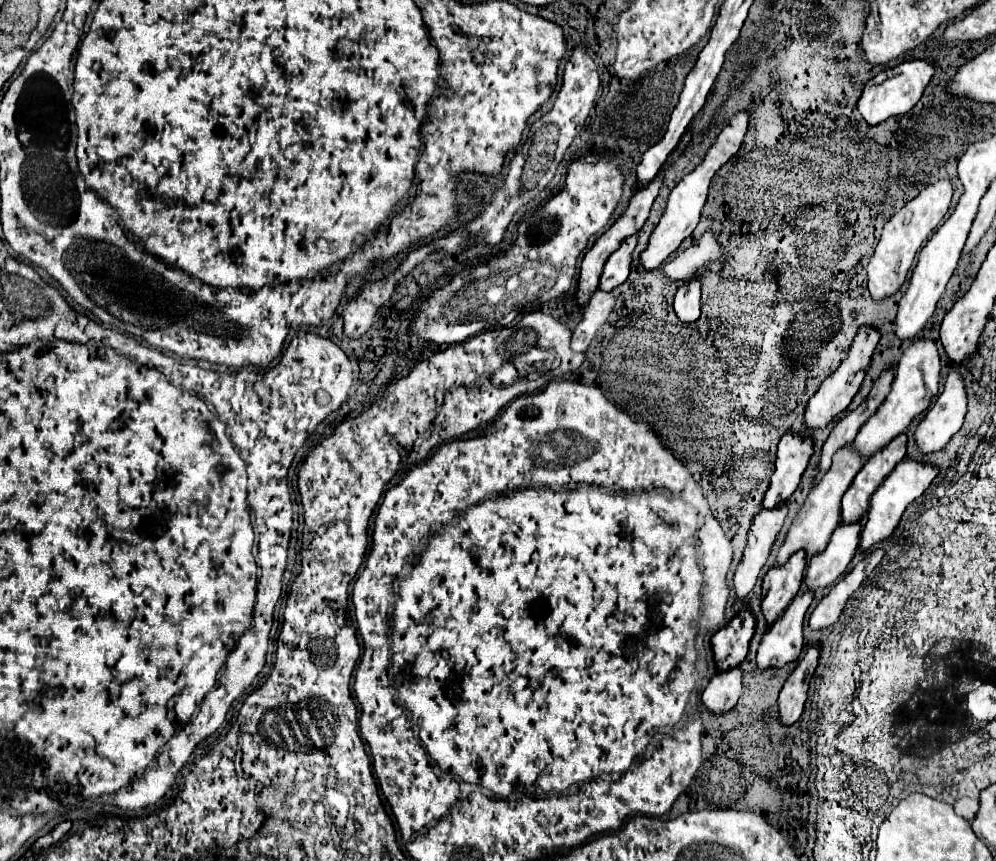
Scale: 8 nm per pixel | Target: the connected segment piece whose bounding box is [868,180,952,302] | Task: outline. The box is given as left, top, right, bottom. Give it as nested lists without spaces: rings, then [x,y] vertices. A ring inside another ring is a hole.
[[[940,180],[928,188],[924,188],[914,200],[910,200],[900,212],[896,212],[890,222],[882,230],[882,238],[874,250],[874,256],[868,264],[868,288],[874,302],[882,302],[894,296],[902,284],[906,282],[908,270],[912,268],[916,254],[926,244],[926,240],[934,234],[934,228],[942,222],[950,208],[952,186],[948,180]]]

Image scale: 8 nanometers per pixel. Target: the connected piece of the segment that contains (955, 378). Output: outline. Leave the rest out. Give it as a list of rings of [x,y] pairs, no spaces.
[[[950,372],[944,384],[944,392],[936,398],[930,410],[922,416],[914,430],[916,448],[920,454],[932,454],[944,450],[952,436],[962,428],[966,416],[966,390],[962,376]]]

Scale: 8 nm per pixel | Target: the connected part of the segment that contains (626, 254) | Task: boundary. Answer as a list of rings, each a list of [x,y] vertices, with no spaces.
[[[630,236],[626,238],[620,248],[608,258],[606,266],[604,266],[604,272],[600,276],[600,290],[602,292],[610,292],[614,290],[616,286],[624,284],[628,274],[630,274],[630,254],[636,246],[636,236]]]

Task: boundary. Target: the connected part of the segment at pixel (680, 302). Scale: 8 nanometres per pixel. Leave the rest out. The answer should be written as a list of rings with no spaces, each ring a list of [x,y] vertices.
[[[700,280],[686,282],[678,288],[674,296],[674,312],[684,324],[692,324],[700,316]]]

